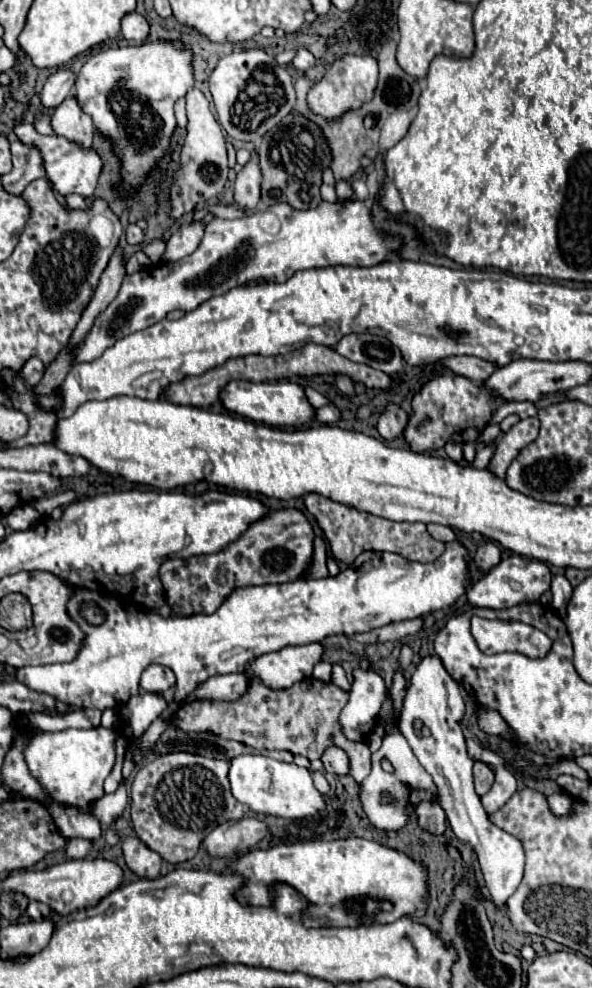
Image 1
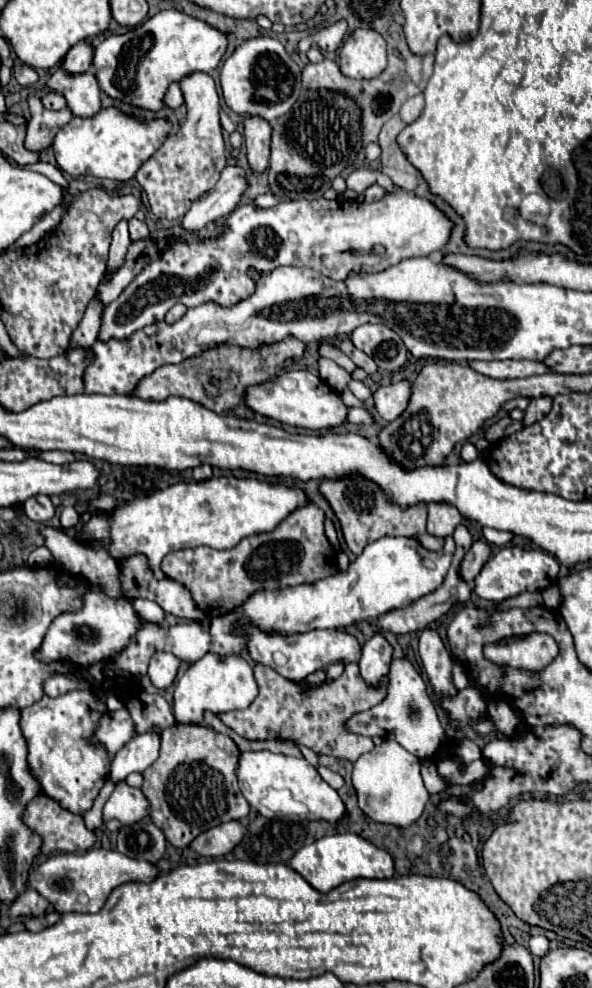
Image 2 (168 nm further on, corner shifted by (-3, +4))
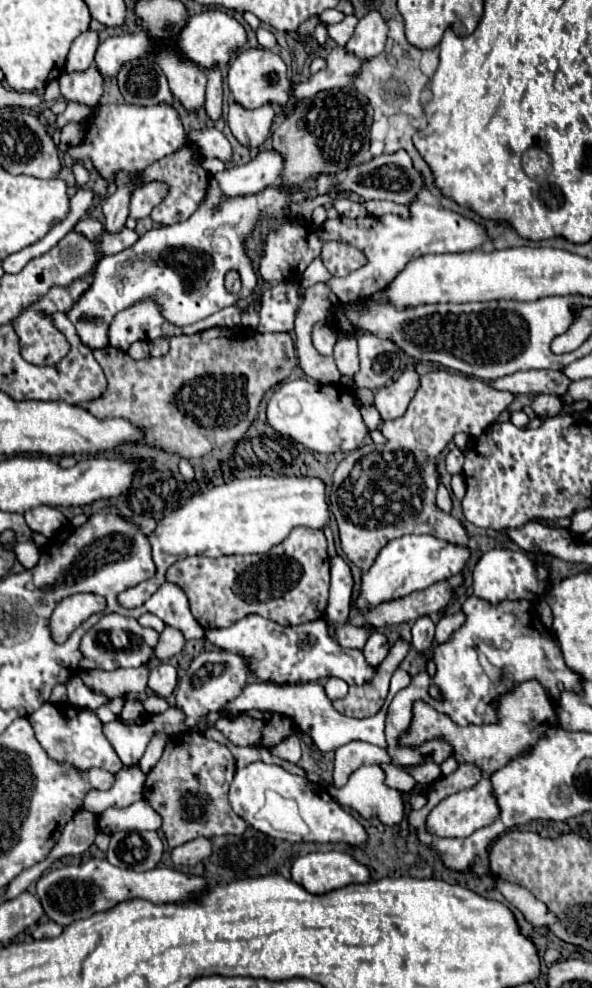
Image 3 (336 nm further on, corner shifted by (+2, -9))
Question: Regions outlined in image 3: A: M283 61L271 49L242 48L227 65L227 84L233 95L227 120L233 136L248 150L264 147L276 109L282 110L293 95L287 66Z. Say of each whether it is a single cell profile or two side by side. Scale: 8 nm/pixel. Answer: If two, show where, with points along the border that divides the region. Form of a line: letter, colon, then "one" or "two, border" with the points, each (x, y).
A: two, border (233, 102), (247, 109), (254, 109), (266, 103), (270, 103), (277, 108)

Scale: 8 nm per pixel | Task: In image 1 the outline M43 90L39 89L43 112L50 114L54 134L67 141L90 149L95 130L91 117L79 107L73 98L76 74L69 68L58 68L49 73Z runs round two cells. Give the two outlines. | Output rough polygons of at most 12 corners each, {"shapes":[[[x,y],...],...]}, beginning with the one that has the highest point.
{"shapes":[[[69,68],[49,73],[39,89],[43,112],[73,97],[76,74]],[[73,97],[49,114],[56,136],[83,149],[95,135],[92,119]]]}

